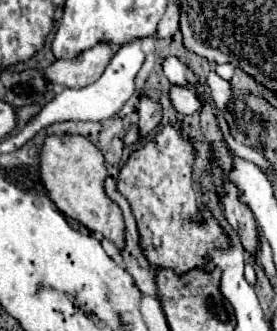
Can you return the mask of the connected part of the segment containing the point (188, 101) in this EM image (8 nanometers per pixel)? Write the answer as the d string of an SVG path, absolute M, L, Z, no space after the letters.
M172 84L170 90L168 90L168 98L172 102L172 106L182 114L194 114L200 110L200 102L198 102L198 96L194 90L190 90L188 86L176 86Z

